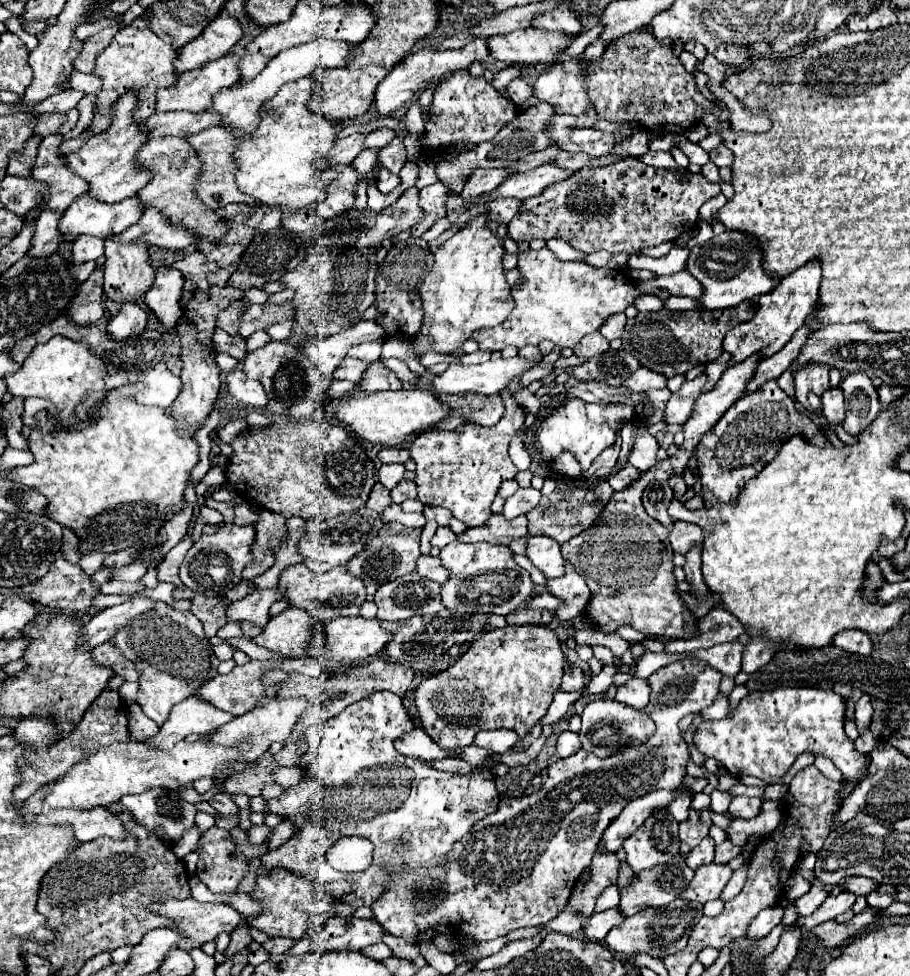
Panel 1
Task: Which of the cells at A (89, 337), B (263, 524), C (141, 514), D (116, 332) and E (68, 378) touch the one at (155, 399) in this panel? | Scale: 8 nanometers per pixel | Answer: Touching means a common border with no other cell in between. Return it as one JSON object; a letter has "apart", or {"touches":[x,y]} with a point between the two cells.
{"A":{"touches":[150,368]},"B":"apart","C":{"touches":[142,403]},"D":"apart","E":"apart"}

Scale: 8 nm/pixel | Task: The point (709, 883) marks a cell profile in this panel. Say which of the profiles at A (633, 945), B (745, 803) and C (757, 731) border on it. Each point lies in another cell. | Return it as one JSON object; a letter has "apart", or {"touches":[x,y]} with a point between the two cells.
{"A":{"touches":[691,900]},"B":"apart","C":"apart"}

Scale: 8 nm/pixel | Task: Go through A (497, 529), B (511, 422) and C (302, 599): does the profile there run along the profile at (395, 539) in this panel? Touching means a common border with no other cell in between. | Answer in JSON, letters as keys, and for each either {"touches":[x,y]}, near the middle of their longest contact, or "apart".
{"A":"apart","B":"apart","C":{"touches":[355,575]}}

